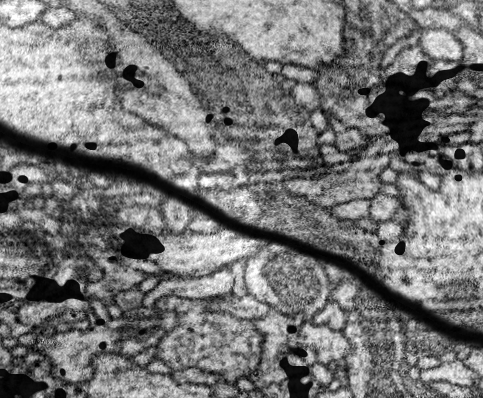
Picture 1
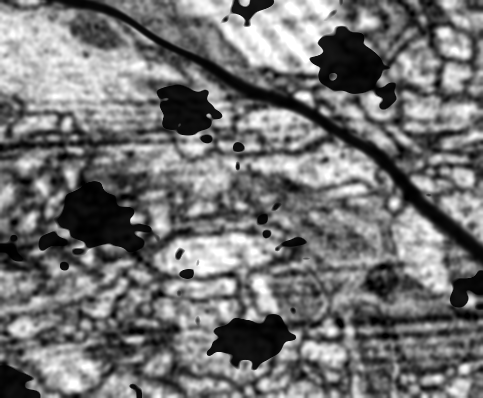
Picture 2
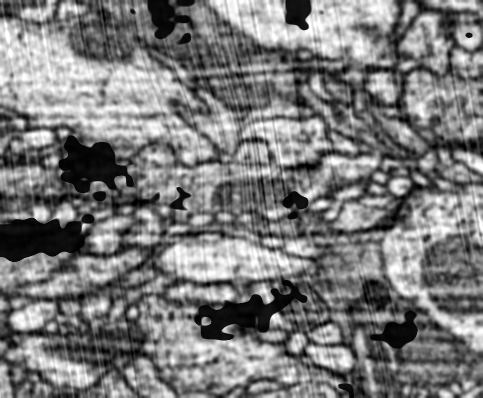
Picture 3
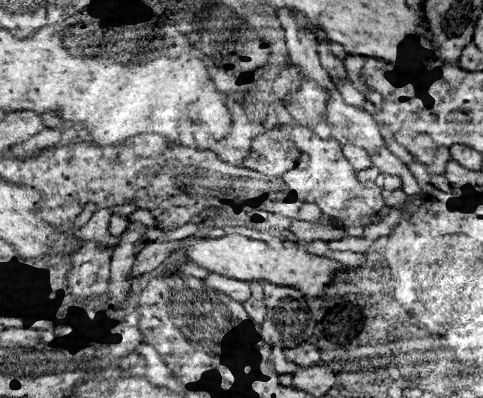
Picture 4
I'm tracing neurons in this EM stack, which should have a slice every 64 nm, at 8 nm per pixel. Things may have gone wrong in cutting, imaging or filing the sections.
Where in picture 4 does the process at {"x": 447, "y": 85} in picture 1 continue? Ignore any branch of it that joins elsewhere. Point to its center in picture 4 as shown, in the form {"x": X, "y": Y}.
{"x": 472, "y": 59}

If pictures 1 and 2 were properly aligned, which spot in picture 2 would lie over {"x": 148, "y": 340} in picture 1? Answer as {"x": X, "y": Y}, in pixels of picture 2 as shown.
{"x": 156, "y": 348}

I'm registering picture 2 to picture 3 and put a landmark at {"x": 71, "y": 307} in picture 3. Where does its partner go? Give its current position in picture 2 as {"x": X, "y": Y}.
{"x": 69, "y": 314}

